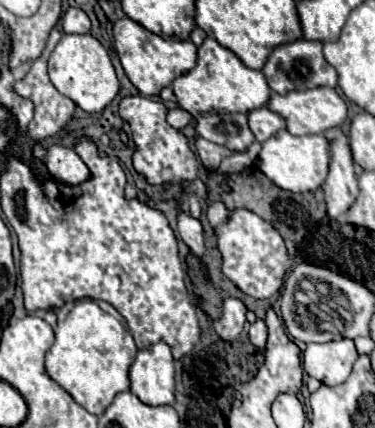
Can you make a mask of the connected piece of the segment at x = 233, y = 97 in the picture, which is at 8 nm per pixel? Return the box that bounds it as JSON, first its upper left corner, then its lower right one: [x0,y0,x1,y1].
[172,39,270,117]

